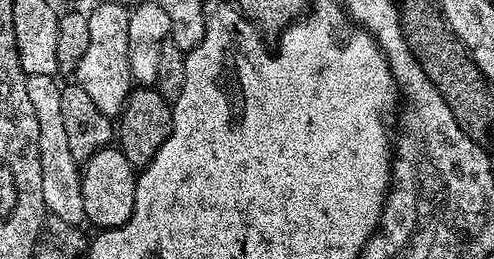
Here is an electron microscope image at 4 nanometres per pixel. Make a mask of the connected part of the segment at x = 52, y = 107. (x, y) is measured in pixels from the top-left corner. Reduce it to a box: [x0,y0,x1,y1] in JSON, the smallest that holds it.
[27,75,87,227]

